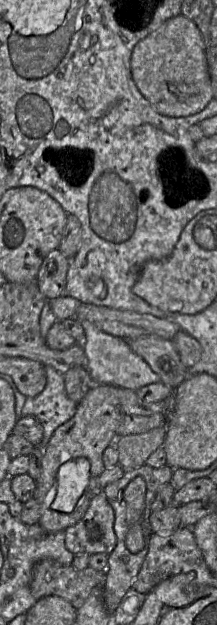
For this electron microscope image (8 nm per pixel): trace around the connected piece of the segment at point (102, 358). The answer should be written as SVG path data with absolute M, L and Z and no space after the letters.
M87 320L80 321L84 329L83 349L88 359L87 372L93 381L137 391L161 382L148 363L130 348L128 341L103 332Z

